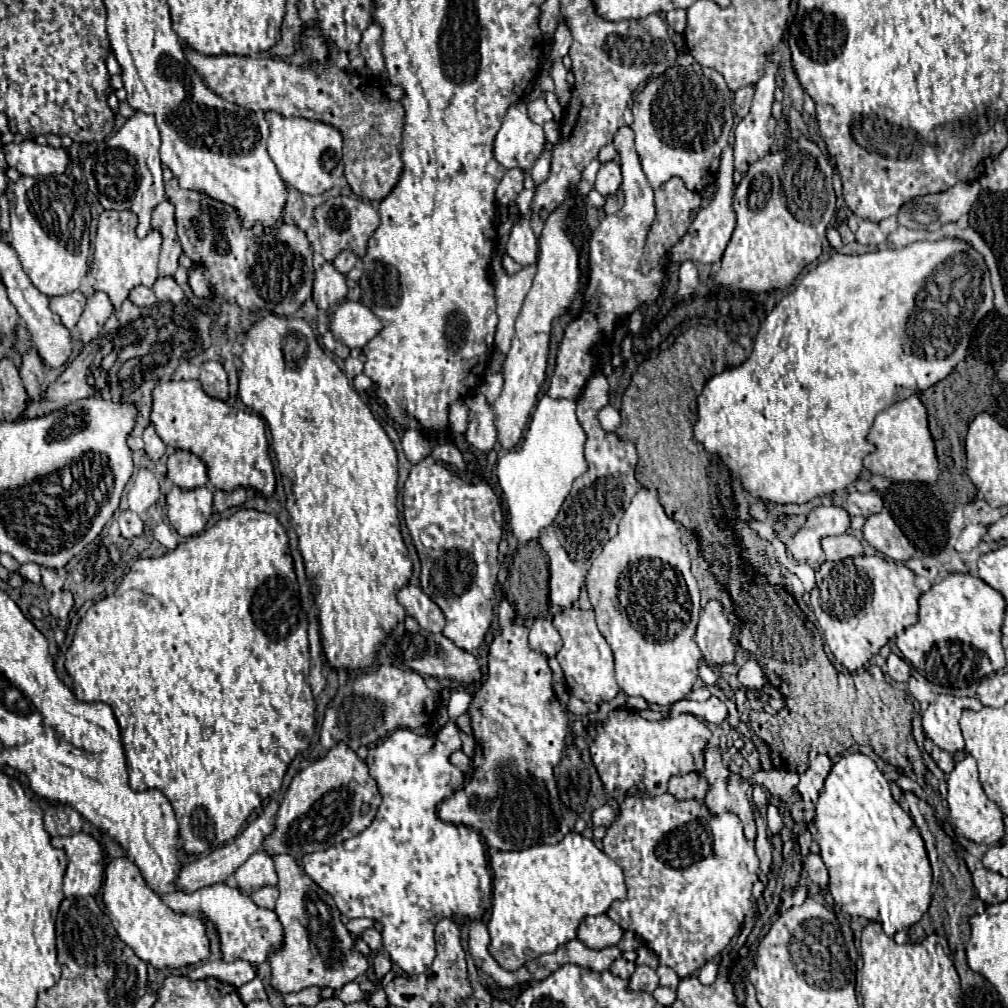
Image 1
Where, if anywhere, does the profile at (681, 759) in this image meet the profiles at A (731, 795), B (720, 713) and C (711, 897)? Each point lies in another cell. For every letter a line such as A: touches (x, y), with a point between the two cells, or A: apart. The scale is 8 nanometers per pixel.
A: touches (703, 756)
B: touches (684, 713)
C: touches (645, 791)

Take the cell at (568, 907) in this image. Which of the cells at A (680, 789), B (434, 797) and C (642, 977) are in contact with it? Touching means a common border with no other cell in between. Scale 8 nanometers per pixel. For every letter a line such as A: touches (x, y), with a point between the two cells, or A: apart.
A: apart
B: touches (491, 883)
C: apart

